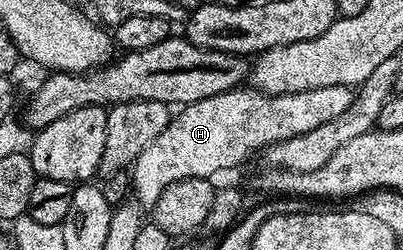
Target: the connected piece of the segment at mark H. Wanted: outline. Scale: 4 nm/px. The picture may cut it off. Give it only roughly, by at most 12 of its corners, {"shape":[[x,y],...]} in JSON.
{"shape":[[344,85],[185,104],[132,164],[152,209],[308,133],[354,102]]}

